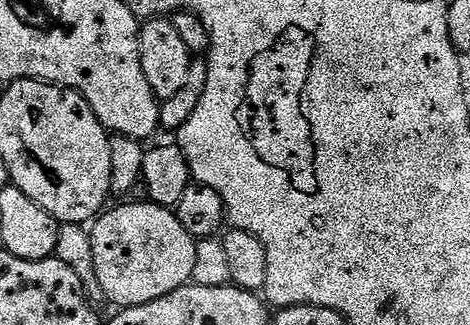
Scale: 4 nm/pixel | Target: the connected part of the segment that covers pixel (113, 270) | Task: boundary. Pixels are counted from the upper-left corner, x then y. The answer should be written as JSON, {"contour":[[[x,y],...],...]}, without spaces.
{"contour":[[[119,203],[116,209],[108,208],[99,214],[90,226],[89,234],[92,245],[95,278],[107,301],[123,309],[132,309],[145,303],[153,303],[182,285],[188,284],[194,275],[194,263],[197,256],[196,238],[181,227],[179,218],[170,208],[150,203]]]}

